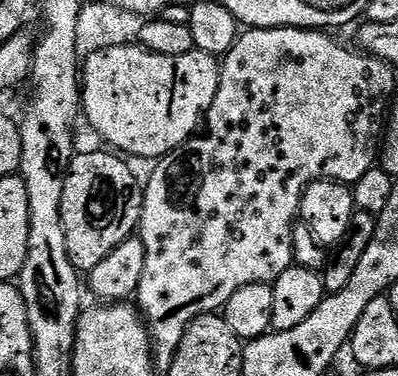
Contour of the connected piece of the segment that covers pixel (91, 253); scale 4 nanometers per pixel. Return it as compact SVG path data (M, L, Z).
M96 150L93 154L77 153L73 157L72 162L68 165L68 172L64 176L64 187L62 188L62 228L66 236L66 252L70 256L70 260L74 264L74 268L78 272L90 272L94 268L98 268L98 264L102 264L102 260L106 260L106 256L110 256L110 252L114 252L114 248L118 248L118 244L122 244L127 238L133 237L137 233L140 225L140 213L144 207L144 191L142 189L142 182L136 179L136 174L123 162L123 157L117 156L115 153L107 152L103 154L102 151Z

